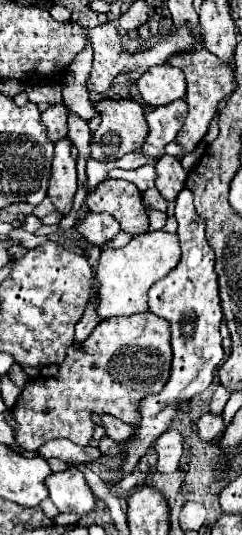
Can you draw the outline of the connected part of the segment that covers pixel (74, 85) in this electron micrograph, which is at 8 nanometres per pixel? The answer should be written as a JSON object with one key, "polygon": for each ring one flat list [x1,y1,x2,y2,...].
{"polygon":[[90,46,78,54,78,58,74,58,70,70,64,76,64,84,62,84,62,98,64,98,64,106,70,110,70,114,82,118,82,120,90,120,94,118,96,110,88,98,88,90,86,90,86,78,90,72]]}

